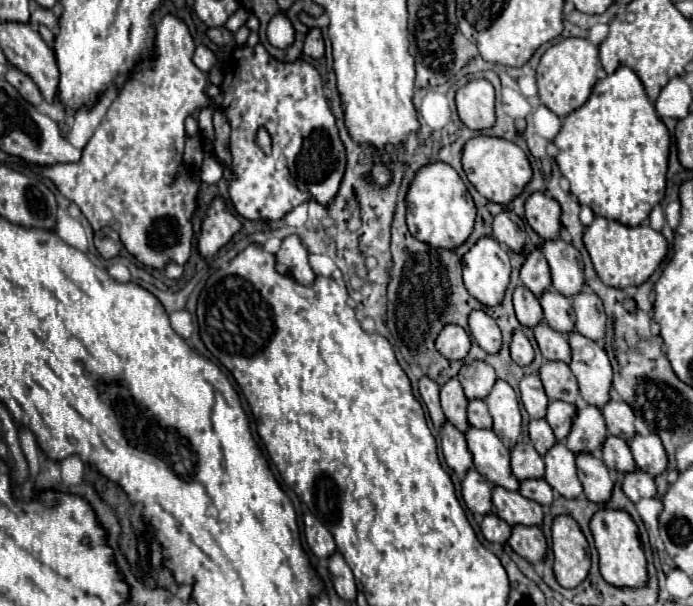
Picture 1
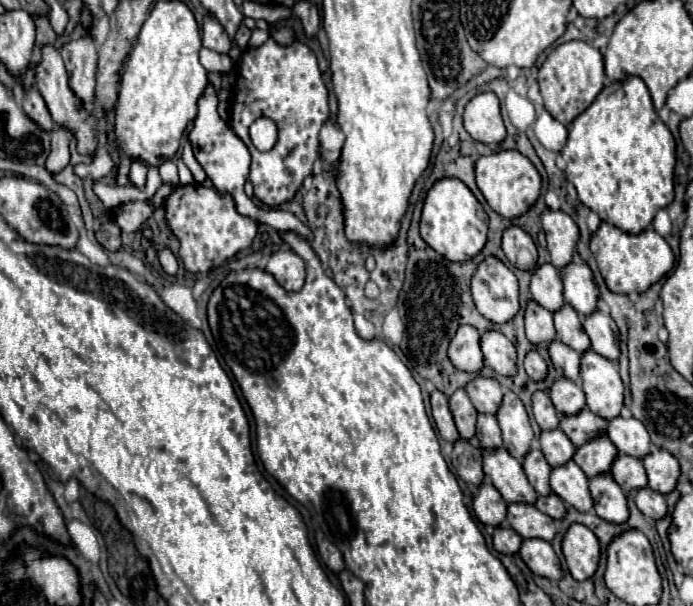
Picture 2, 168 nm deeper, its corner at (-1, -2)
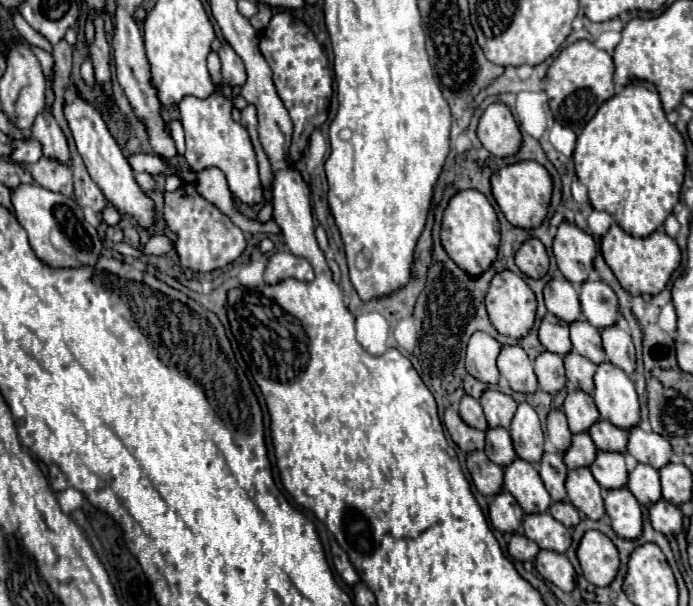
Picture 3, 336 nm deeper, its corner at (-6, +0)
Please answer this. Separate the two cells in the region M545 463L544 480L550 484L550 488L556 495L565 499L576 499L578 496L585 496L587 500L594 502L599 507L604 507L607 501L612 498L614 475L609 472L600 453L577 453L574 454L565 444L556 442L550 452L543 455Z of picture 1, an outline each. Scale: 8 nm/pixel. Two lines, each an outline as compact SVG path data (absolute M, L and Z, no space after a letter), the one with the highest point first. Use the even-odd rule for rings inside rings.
M556 442L543 458L545 463L543 478L556 495L565 499L583 496L583 488L577 475L576 454L572 453L565 444Z
M577 453L577 475L583 488L583 496L599 507L612 498L614 475L609 472L600 453Z

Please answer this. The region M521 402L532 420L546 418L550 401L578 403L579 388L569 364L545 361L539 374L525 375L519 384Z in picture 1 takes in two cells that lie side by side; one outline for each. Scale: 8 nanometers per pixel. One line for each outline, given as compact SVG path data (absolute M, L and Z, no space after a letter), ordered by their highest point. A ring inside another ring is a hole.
M545 361L539 372L540 380L550 401L578 403L579 388L569 364L562 361Z
M539 374L525 375L525 377L521 379L519 386L521 402L531 419L546 418L550 399L546 396L546 391Z

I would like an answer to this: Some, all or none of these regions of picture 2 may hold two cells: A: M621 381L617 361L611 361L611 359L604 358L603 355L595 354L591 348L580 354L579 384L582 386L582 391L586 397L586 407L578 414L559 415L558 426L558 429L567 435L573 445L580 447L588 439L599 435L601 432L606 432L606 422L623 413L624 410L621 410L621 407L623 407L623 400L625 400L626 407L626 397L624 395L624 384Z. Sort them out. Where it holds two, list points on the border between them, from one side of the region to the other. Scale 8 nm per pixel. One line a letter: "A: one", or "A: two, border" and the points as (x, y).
A: two, border (586, 406), (588, 410), (598, 414), (606, 421)

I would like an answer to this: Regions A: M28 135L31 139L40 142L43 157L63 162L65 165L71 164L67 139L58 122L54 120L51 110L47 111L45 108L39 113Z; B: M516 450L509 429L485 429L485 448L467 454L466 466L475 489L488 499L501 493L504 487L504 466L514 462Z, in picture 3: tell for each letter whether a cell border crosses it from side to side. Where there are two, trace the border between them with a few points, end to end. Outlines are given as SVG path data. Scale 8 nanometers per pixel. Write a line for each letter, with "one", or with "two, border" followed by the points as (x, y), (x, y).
A: one
B: two, border (483, 450), (490, 460), (502, 468)

